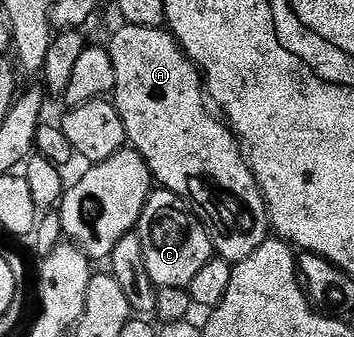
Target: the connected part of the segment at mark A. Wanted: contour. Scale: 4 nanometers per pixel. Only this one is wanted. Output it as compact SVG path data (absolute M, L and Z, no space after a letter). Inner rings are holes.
M162 27L122 28L111 37L108 50L112 65L116 65L116 85L112 102L123 119L126 138L133 150L139 151L150 167L150 174L163 188L176 193L190 204L190 210L206 227L219 259L227 259L233 265L252 257L256 249L268 237L271 230L270 214L266 211L266 199L239 140L233 130L221 118L210 115L206 108L208 95L204 90L204 76L196 64L169 30Z

